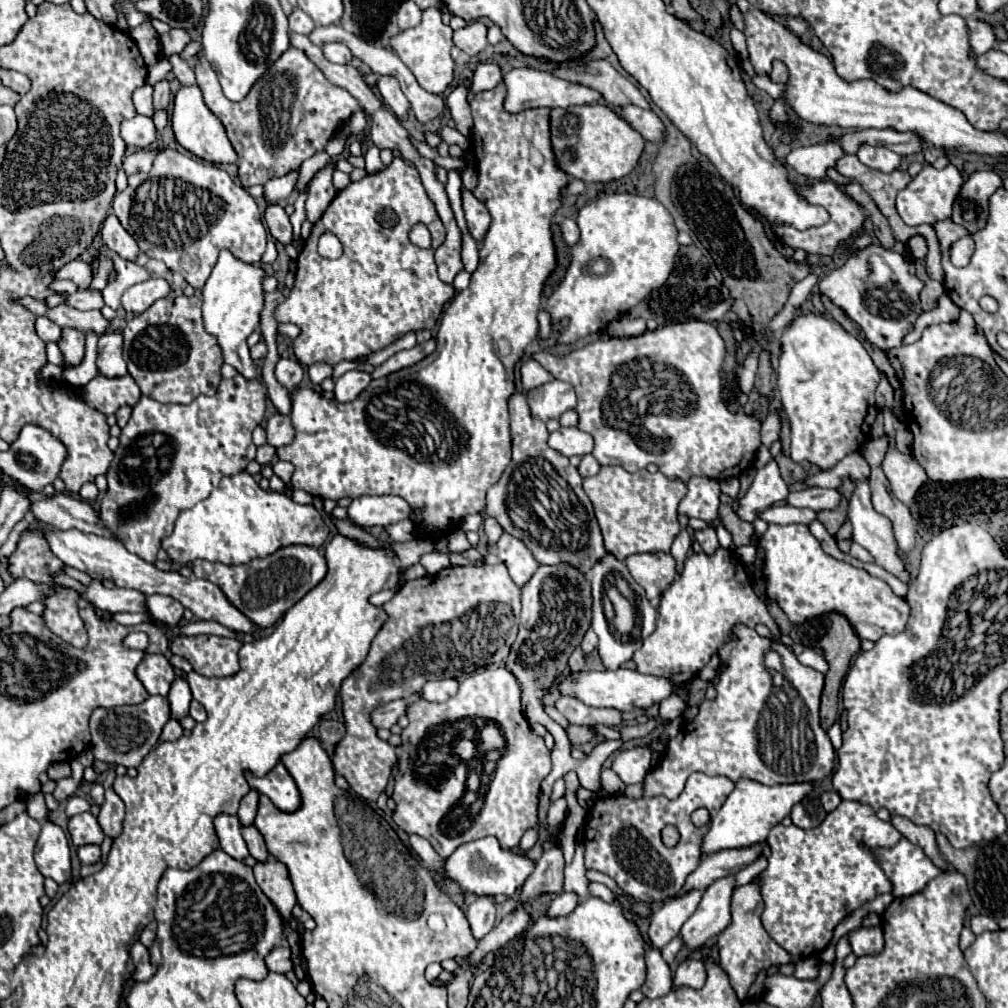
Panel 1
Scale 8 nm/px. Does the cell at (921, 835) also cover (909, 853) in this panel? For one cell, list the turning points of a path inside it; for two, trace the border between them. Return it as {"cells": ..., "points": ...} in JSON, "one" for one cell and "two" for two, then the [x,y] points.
{"cells":"two","points":[[902,837],[920,846],[929,857],[929,860],[942,870],[942,873]]}

